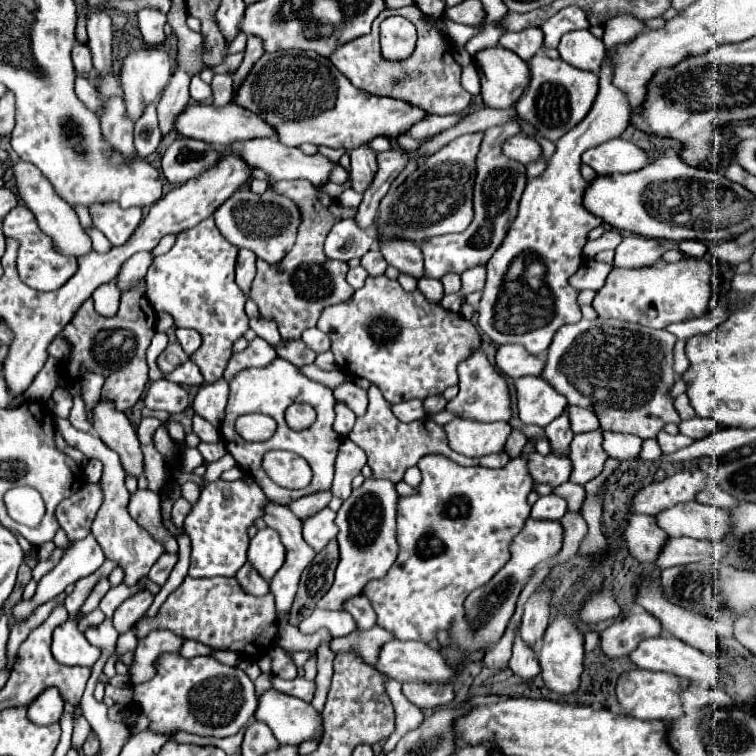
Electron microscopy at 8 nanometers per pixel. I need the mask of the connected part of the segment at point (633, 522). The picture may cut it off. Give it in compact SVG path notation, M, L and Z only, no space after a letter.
M628 515L628 527L626 527L626 543L638 561L654 563L666 545L666 531L658 527L656 519L650 515Z

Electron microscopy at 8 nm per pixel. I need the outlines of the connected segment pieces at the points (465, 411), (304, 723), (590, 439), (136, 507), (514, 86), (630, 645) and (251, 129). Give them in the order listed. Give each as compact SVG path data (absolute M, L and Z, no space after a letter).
M482 349L474 351L474 355L462 361L458 367L458 373L460 373L460 393L446 405L450 413L454 413L458 419L472 419L472 421L482 421L482 423L508 421L512 417L510 391L508 391L506 379L490 365Z
M266 691L258 701L256 719L264 721L280 745L300 745L304 741L320 741L324 735L322 717L314 707L298 697Z
M600 429L592 433L574 435L574 441L570 445L570 461L572 461L570 481L576 485L586 485L590 479L602 473L606 459L608 455L602 449Z
M138 489L136 493L130 495L128 511L142 527L146 527L158 541L164 543L168 553L178 553L176 539L168 533L168 529L162 523L160 495L158 493L154 493L150 489Z
M500 45L480 51L474 59L486 77L482 79L484 105L492 109L510 109L530 83L528 63Z
M636 613L622 621L616 621L612 627L600 633L600 647L610 657L622 657L628 655L632 649L638 647L642 639L664 635L666 631L662 625L658 625L658 619L650 613Z
M228 103L224 107L214 105L188 105L174 123L174 129L184 137L194 137L212 145L230 147L236 141L250 141L250 139L264 139L264 137L276 137L274 129L268 127L266 121L258 119L252 111L246 111L244 107L238 107L236 103Z

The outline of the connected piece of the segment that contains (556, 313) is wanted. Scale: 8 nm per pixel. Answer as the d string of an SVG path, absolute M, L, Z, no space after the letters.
M604 63L600 71L600 91L590 113L556 141L556 153L546 171L528 181L518 215L502 241L502 247L498 247L486 263L488 277L478 305L478 327L496 345L520 343L532 355L540 355L550 347L554 333L562 325L578 323L582 319L576 303L578 291L570 287L568 279L578 271L584 259L582 249L586 245L586 235L602 225L602 221L582 203L590 183L580 175L580 157L586 149L620 137L632 117L626 95L612 85L610 75L612 69Z

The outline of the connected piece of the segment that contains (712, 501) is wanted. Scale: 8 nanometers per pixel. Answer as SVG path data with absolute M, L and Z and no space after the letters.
M710 483L704 491L698 493L696 497L698 503L708 503L708 505L716 505L720 509L734 509L738 505L738 501L730 495L726 495L726 491L722 491L716 483Z

